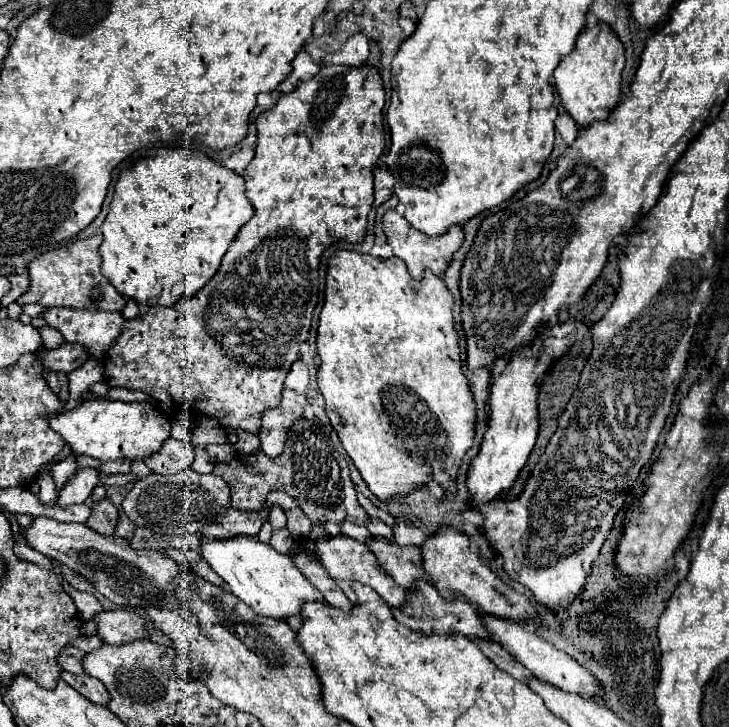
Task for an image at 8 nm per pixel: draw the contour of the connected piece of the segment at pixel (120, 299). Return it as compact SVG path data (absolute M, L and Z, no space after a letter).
M90 236L86 240L72 240L64 244L64 248L46 252L36 256L28 266L30 288L20 296L18 304L38 302L46 308L66 306L66 308L84 308L84 310L122 310L126 306L126 298L116 292L116 288L102 276L100 272L100 254L98 248L102 244L102 236Z

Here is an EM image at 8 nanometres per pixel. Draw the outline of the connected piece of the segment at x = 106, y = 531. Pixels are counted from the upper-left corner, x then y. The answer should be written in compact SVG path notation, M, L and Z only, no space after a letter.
M104 498L92 504L92 514L86 524L102 536L112 536L116 530L116 522L118 522L118 508L108 498Z

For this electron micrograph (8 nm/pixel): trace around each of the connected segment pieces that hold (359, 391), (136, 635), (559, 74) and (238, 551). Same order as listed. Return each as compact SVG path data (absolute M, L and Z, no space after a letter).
M338 250L328 264L328 276L326 276L326 292L324 292L324 308L320 312L320 324L318 324L318 356L322 360L318 368L318 388L324 396L324 410L330 418L332 428L338 432L338 438L346 450L346 454L352 458L354 466L358 468L362 480L366 482L368 490L382 502L390 502L396 498L404 498L410 492L418 488L426 488L428 482L436 482L440 488L456 492L456 474L462 464L464 454L474 444L474 424L476 424L476 402L470 390L470 380L462 372L462 358L460 358L460 336L456 332L452 308L454 308L454 296L446 288L444 280L438 276L432 276L432 272L424 272L424 278L420 282L412 280L408 274L406 264L392 256L388 260L374 258L370 254L356 254L350 250Z
M108 610L94 618L98 622L98 634L108 644L130 644L134 640L148 638L144 630L144 616L132 610Z
M598 24L592 30L584 30L578 36L574 52L558 64L554 70L556 92L564 110L580 128L586 128L596 120L606 120L616 108L620 100L620 72L624 62L624 46L620 46L620 40L608 32L606 24Z
M238 536L232 540L212 540L202 542L202 558L212 566L212 570L226 580L230 592L246 602L256 614L274 620L286 620L288 616L300 614L302 606L310 600L324 602L324 596L304 578L296 564L286 556L276 552L270 544L258 542L256 536Z

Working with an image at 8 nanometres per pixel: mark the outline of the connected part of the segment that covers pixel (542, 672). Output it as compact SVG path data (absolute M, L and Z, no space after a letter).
M484 616L488 624L488 632L492 632L492 640L496 640L504 650L508 650L518 662L522 662L536 678L540 678L546 684L558 686L564 692L588 696L592 700L604 700L604 686L598 678L594 678L584 666L580 666L576 660L572 660L566 652L554 648L550 642L546 642L540 634L528 632L528 628L516 628L516 624L504 624L504 620L496 620L494 616Z

